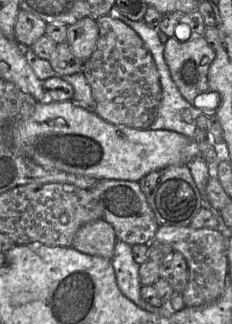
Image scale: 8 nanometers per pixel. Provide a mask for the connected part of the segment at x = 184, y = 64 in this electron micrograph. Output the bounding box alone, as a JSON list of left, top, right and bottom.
[164,35,216,109]

